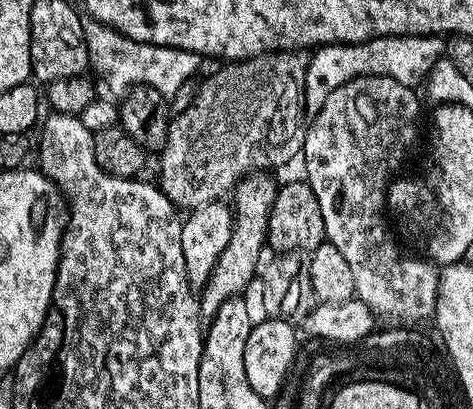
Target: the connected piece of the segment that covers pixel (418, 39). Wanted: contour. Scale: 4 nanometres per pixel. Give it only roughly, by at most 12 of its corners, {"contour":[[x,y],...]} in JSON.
{"contour":[[378,36],[310,53],[303,106],[358,76],[419,86],[443,36]]}

